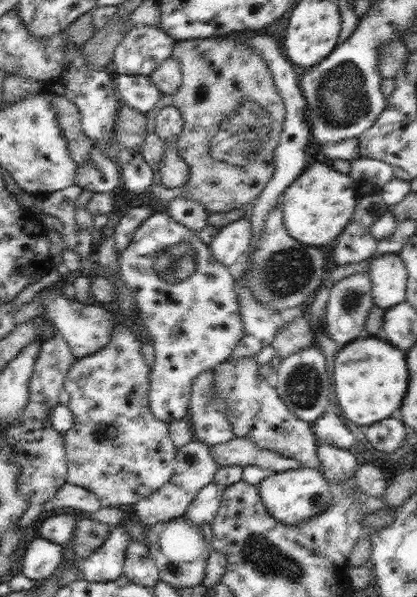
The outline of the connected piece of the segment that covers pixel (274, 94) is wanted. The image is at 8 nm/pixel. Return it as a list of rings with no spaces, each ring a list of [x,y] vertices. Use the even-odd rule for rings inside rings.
[[[224,37],[175,41],[172,57],[181,65],[182,85],[175,94],[163,95],[155,108],[145,114],[147,136],[142,154],[153,170],[153,183],[149,190],[152,190],[156,198],[169,202],[174,198],[190,198],[202,204],[209,213],[229,212],[254,203],[272,179],[275,169],[274,150],[280,141],[285,121],[285,105],[266,59],[246,41]],[[166,106],[178,108],[184,120],[184,127],[177,137],[175,148],[190,166],[188,182],[174,188],[166,187],[162,183],[160,164],[166,145],[155,132],[156,116],[159,110]]]

